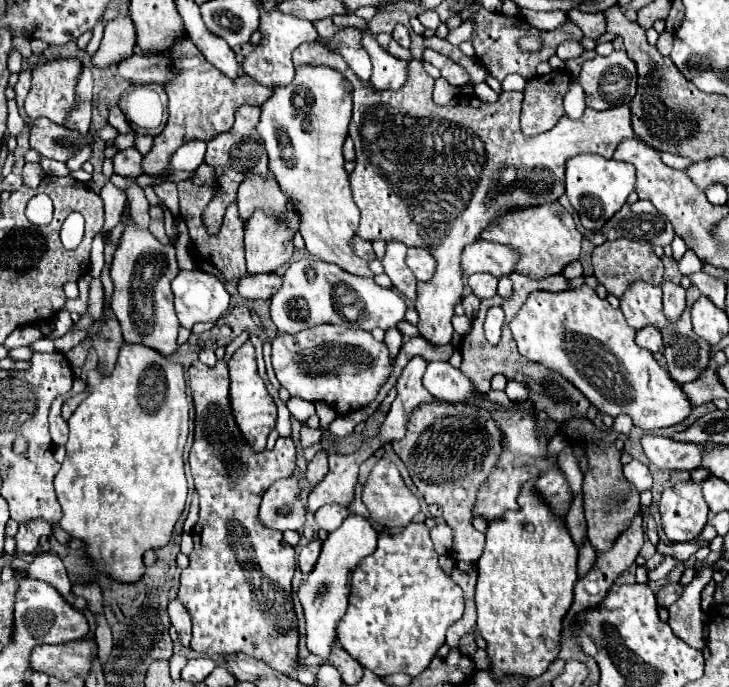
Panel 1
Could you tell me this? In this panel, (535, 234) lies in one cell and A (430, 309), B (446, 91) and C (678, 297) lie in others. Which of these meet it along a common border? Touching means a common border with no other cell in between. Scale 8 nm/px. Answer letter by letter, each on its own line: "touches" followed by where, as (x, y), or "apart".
A: touches (514, 210)
B: apart
C: apart

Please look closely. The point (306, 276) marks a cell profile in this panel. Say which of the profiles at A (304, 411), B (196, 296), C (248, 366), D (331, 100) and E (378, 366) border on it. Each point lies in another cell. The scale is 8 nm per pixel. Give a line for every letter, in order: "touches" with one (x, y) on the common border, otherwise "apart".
A: apart
B: apart
C: apart
D: touches (344, 269)
E: touches (325, 323)

